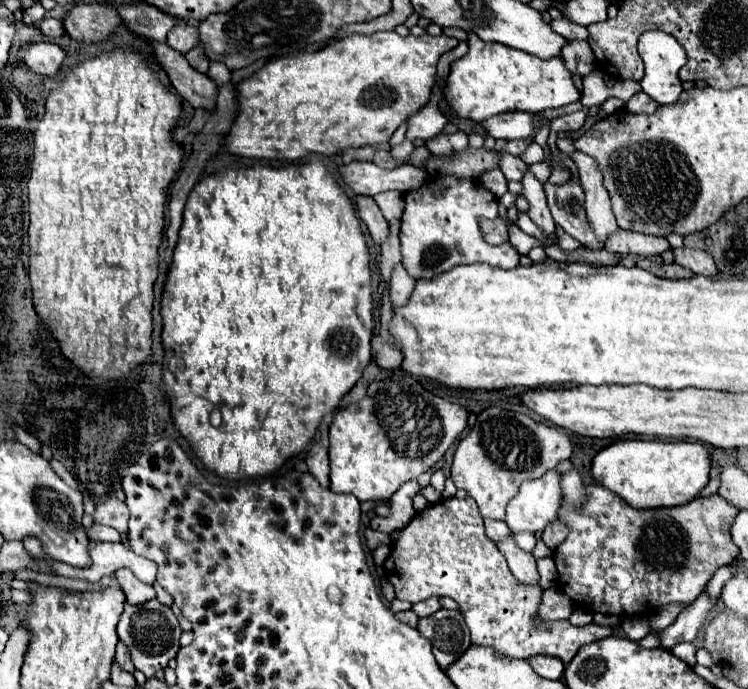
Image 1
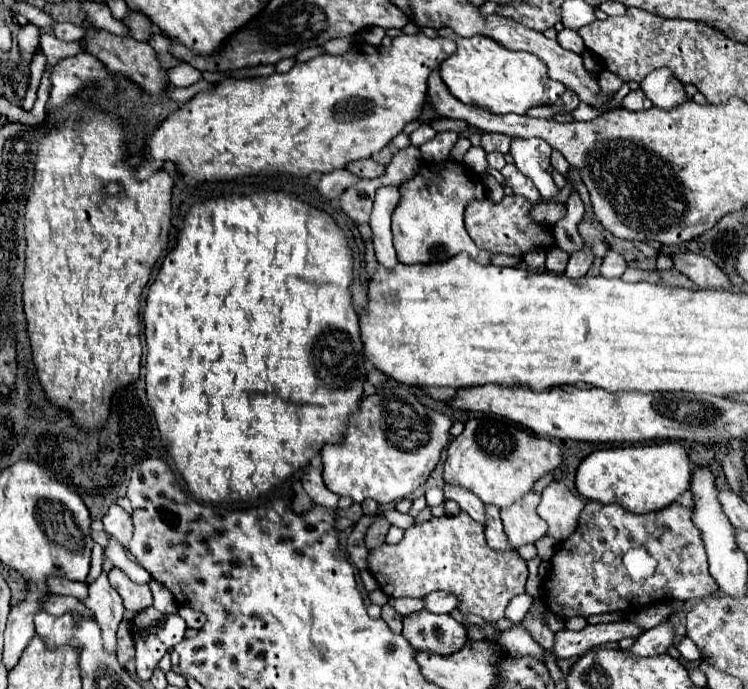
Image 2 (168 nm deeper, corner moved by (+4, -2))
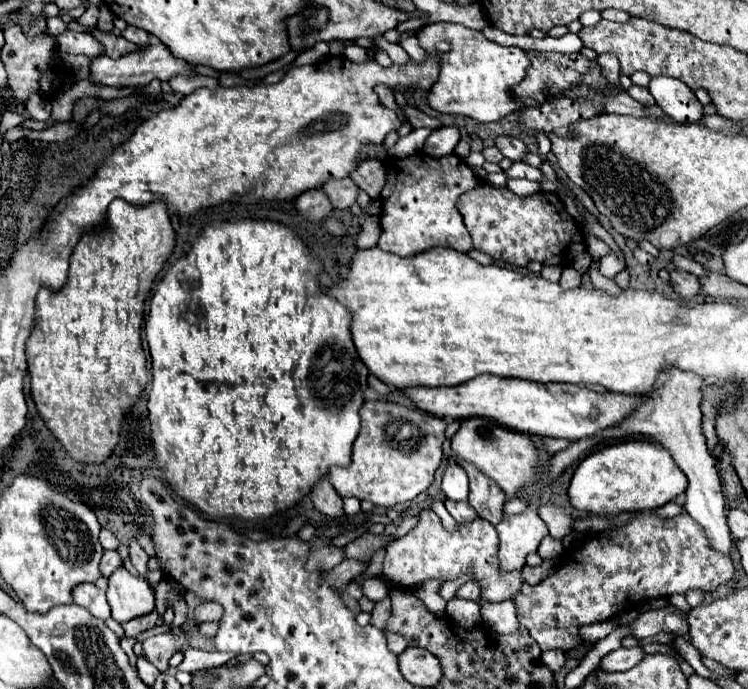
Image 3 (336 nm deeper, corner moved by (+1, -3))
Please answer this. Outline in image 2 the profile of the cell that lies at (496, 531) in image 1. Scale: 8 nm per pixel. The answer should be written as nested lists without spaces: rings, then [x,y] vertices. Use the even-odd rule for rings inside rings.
[[[444,486],[444,496],[446,496],[448,500],[456,500],[458,506],[460,506],[464,512],[468,512],[478,524],[482,524],[482,526],[486,524],[484,504],[482,504],[476,496],[468,494],[468,490],[456,490],[456,488],[452,488],[452,486]]]

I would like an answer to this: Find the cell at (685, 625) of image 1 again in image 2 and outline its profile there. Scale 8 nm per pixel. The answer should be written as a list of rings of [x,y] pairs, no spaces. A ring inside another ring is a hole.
[[[664,622],[656,628],[642,632],[642,636],[638,636],[638,640],[630,648],[630,652],[636,656],[664,654],[674,644],[674,634],[676,634],[676,628],[670,622]]]

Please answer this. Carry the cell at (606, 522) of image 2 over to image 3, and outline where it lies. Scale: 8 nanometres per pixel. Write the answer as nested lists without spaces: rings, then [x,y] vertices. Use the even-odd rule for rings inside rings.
[[[643,511],[637,513],[633,521],[629,521],[625,527],[597,533],[597,539],[589,539],[577,551],[577,555],[567,565],[563,565],[555,575],[543,579],[535,587],[523,583],[519,593],[513,597],[513,603],[517,609],[519,623],[539,643],[541,651],[561,649],[567,653],[579,645],[577,629],[581,625],[607,621],[621,611],[635,609],[645,599],[687,593],[689,589],[703,589],[709,593],[717,585],[727,583],[731,577],[731,561],[721,561],[717,551],[711,549],[703,527],[699,527],[699,523],[695,523],[687,513],[681,513],[675,519],[661,519],[653,511]]]

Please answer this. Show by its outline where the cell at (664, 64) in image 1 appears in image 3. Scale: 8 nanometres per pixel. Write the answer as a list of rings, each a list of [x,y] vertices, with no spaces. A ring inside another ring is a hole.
[[[653,77],[649,91],[655,97],[655,103],[677,123],[695,123],[703,117],[703,105],[695,93],[673,77]]]

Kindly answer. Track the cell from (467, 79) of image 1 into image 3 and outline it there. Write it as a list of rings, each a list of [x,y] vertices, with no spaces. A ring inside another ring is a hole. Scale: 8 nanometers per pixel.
[[[427,23],[419,31],[415,31],[415,37],[419,39],[419,45],[427,55],[437,53],[439,41],[451,45],[451,51],[437,55],[439,79],[427,95],[431,109],[449,115],[465,115],[479,123],[491,123],[517,111],[517,107],[523,107],[523,103],[519,103],[509,93],[509,87],[525,79],[525,71],[529,67],[529,57],[523,49],[501,47],[493,41],[487,41],[481,31],[473,31],[457,23]]]

